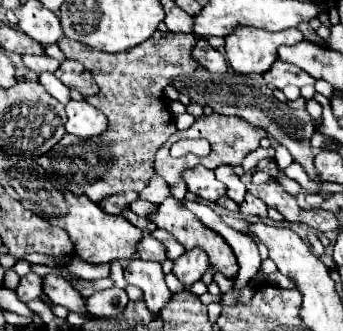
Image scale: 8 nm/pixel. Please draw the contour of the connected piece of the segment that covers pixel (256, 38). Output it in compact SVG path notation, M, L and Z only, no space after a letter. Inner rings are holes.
M238 25L226 37L226 59L230 67L240 75L264 73L278 57L276 49L280 45L294 45L302 39L304 35L298 29L270 33L264 29Z

